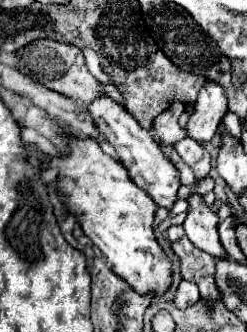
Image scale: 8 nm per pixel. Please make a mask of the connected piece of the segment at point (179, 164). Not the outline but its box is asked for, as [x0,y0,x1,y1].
[171,153,196,186]

